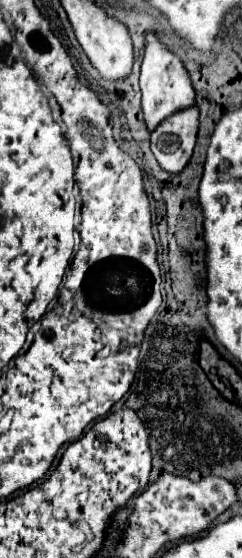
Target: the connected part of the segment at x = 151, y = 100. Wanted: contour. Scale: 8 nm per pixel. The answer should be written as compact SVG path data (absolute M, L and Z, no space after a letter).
M154 32L146 34L140 88L142 88L142 112L144 112L144 120L146 120L146 126L150 132L166 116L194 104L194 86L192 86L192 80L190 80L190 74L188 74L184 62Z

